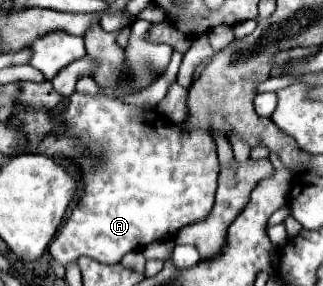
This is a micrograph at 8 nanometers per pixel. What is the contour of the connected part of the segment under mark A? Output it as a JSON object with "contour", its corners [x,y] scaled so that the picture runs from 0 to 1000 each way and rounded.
{"contour":[[[437,66],[406,87],[399,164],[387,171],[406,276],[368,311],[319,311],[319,332],[300,339],[232,318],[207,388],[170,402],[170,423],[201,451],[170,451],[108,521],[152,549],[226,563],[257,605],[263,682],[152,857],[152,885],[195,934],[257,892],[356,927],[399,878],[437,878],[486,836],[529,836],[573,787],[635,773],[659,731],[678,563],[653,472],[641,458],[567,458],[467,388],[362,346],[467,297],[486,262],[474,248],[523,227],[536,171],[449,143],[461,94],[467,80]]]}

